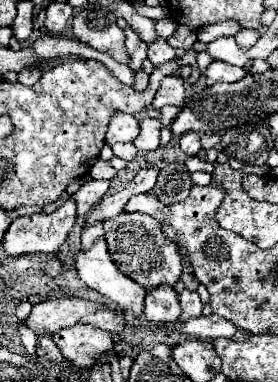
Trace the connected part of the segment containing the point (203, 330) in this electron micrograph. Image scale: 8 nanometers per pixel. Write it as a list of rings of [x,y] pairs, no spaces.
[[[202,315],[202,317],[190,319],[186,323],[178,323],[176,327],[182,333],[186,333],[190,337],[200,337],[200,339],[218,339],[218,337],[232,339],[238,331],[242,331],[240,327],[232,325],[230,321],[226,321],[224,317],[218,317],[218,315]]]

